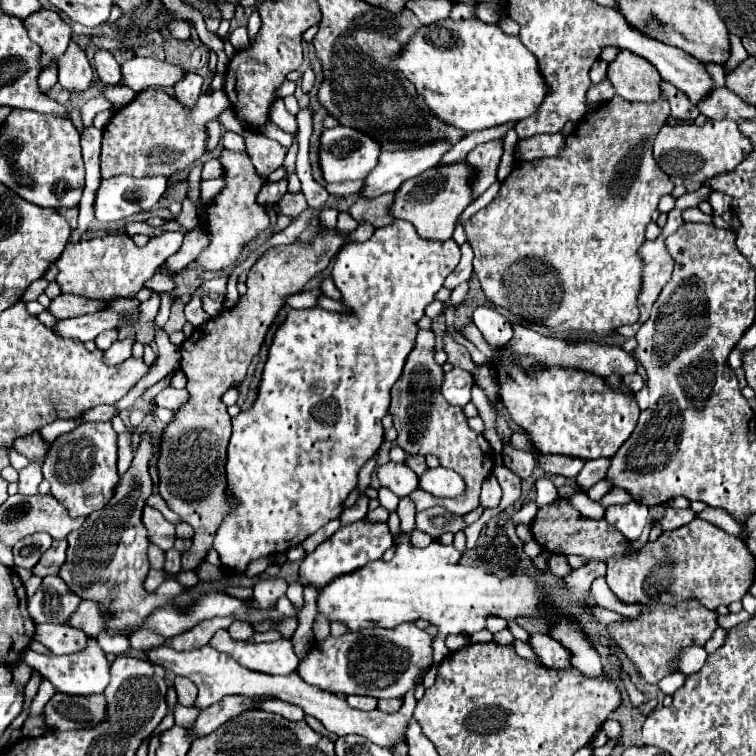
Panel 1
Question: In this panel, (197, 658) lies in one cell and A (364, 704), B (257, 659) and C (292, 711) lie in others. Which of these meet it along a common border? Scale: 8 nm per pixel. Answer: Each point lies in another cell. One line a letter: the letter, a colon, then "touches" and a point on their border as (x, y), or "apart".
A: touches (358, 708)
B: touches (245, 666)
C: touches (286, 702)

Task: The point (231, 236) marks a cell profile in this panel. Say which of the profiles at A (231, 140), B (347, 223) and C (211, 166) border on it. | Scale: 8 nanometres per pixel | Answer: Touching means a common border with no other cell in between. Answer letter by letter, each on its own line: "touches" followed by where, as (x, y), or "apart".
A: touches (235, 151)
B: apart
C: touches (221, 165)

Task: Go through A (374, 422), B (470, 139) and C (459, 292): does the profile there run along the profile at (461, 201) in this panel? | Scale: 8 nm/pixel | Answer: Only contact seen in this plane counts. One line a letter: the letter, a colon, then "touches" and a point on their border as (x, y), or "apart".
A: touches (418, 233)
B: touches (451, 163)
C: apart

